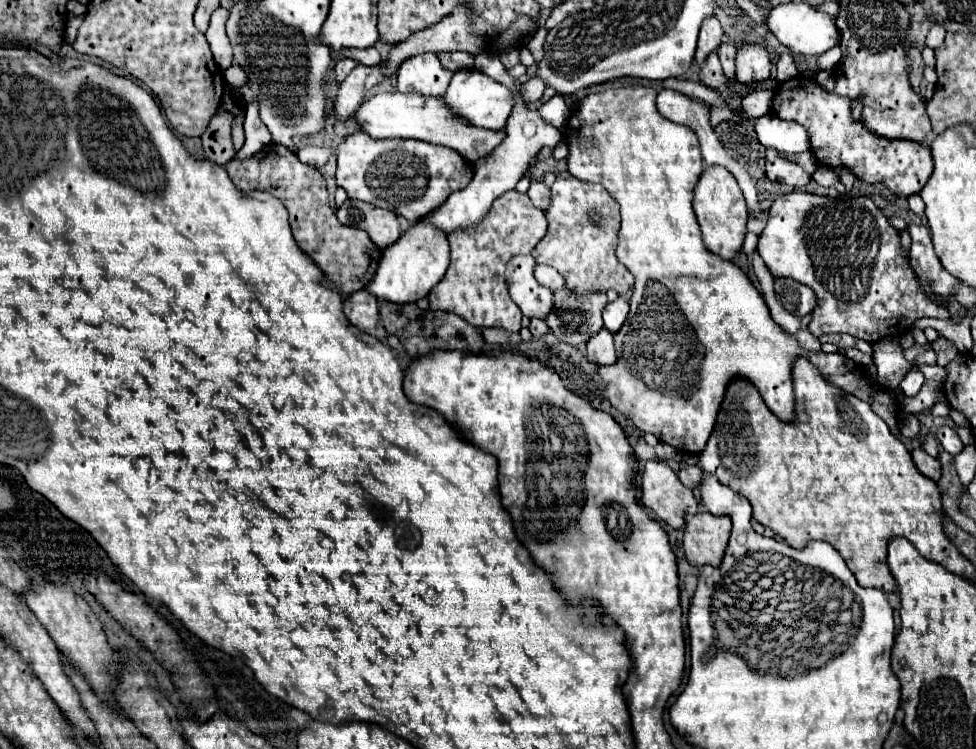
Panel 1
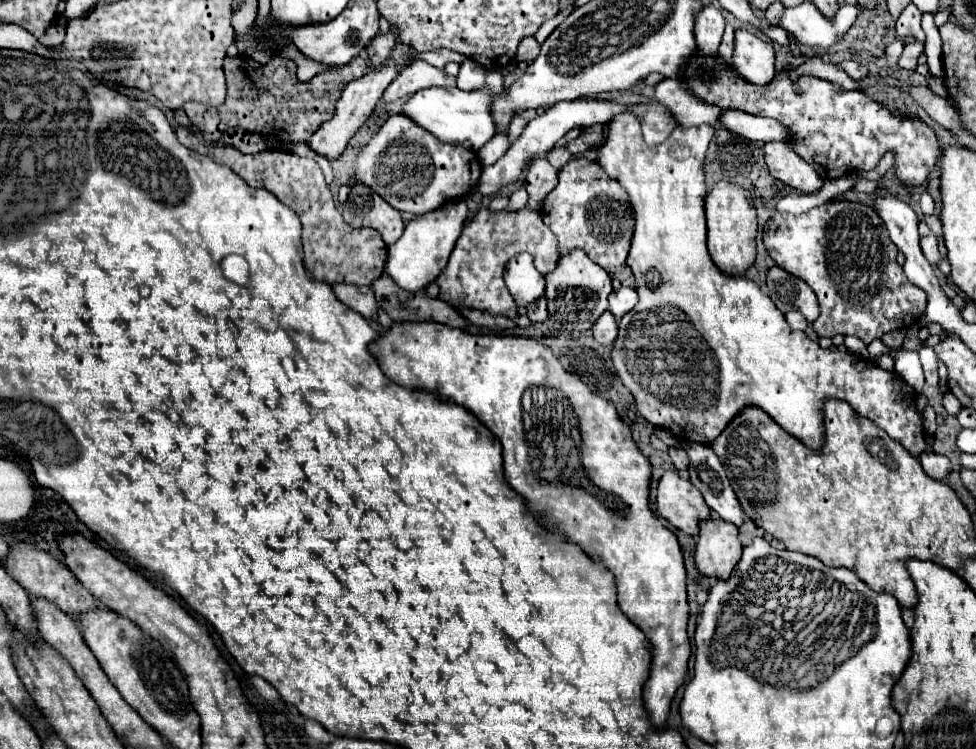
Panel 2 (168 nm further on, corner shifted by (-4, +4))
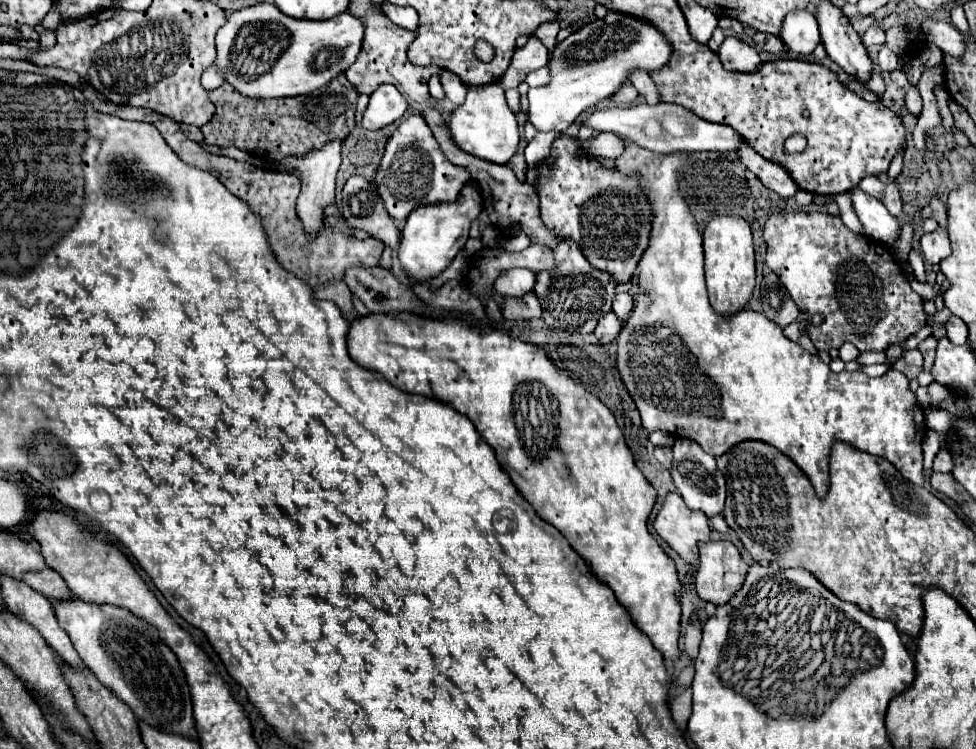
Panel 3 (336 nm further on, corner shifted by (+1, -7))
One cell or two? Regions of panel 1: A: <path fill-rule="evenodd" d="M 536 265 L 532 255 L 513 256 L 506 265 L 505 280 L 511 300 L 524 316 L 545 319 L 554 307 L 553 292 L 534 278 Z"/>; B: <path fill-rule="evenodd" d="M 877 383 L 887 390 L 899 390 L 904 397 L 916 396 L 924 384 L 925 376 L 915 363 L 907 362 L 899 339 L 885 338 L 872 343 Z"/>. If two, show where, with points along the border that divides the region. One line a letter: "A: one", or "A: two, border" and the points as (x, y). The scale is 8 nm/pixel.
A: one
B: two, border (916, 368), (912, 367), (901, 378), (897, 388)

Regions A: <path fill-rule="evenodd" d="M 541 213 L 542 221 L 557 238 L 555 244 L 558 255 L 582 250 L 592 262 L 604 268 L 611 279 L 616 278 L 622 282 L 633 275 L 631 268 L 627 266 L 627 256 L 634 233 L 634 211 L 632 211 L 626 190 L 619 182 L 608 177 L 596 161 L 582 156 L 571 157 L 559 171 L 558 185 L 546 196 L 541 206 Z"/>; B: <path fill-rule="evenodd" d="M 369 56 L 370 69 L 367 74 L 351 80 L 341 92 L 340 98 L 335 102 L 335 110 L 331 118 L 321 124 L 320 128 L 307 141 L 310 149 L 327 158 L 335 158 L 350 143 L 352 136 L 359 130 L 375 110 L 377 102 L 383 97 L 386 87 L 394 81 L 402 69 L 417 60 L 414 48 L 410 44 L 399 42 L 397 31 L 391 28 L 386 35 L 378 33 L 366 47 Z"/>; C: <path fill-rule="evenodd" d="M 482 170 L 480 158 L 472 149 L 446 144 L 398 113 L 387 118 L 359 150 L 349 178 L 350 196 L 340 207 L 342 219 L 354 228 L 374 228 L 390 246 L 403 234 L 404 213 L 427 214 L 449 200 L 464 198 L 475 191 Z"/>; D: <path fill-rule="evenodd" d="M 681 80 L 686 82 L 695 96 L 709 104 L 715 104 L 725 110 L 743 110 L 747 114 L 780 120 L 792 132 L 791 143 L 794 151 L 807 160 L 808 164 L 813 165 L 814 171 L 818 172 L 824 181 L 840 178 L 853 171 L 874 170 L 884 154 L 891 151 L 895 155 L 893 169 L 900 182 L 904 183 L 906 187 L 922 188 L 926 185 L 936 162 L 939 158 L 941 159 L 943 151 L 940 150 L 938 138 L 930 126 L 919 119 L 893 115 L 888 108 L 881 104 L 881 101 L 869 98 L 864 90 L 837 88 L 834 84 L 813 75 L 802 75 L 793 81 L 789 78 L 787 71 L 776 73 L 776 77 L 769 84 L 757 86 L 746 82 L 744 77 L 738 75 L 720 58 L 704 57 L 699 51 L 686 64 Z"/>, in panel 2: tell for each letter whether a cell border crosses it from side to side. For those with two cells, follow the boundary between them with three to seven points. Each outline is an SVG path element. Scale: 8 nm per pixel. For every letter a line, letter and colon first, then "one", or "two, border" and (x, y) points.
A: one
B: two, border (398, 40), (391, 48), (387, 60), (378, 67), (372, 67)
C: two, border (351, 187), (356, 183), (364, 183), (402, 214)
D: one

